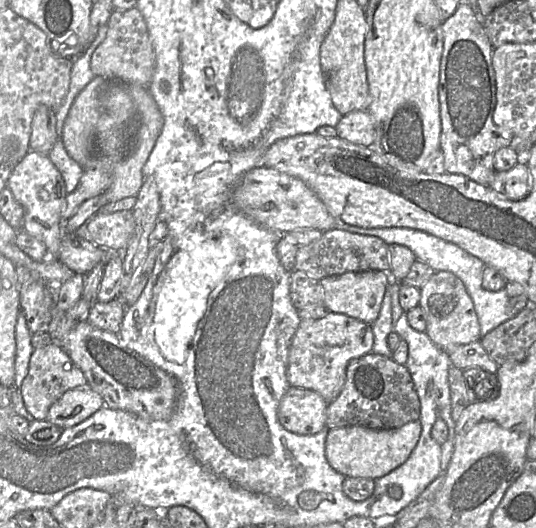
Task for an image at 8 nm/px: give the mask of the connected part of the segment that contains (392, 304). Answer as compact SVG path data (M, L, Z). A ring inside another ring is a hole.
M390 277L379 315L370 324L374 334L372 352L389 358L392 358L392 351L388 347L388 335L394 330L395 324L404 312L399 303L399 285L400 282Z

